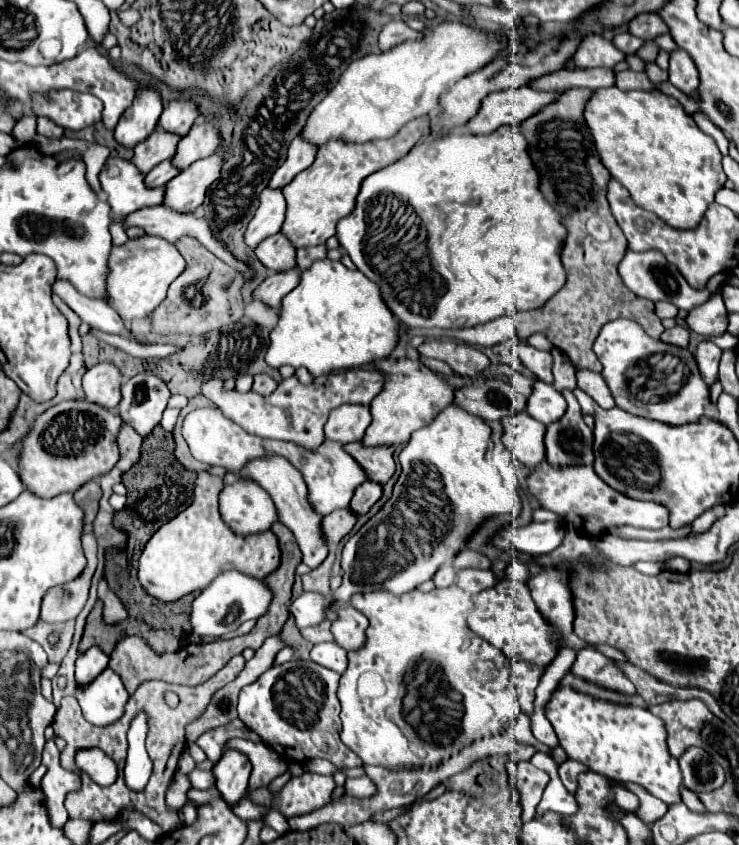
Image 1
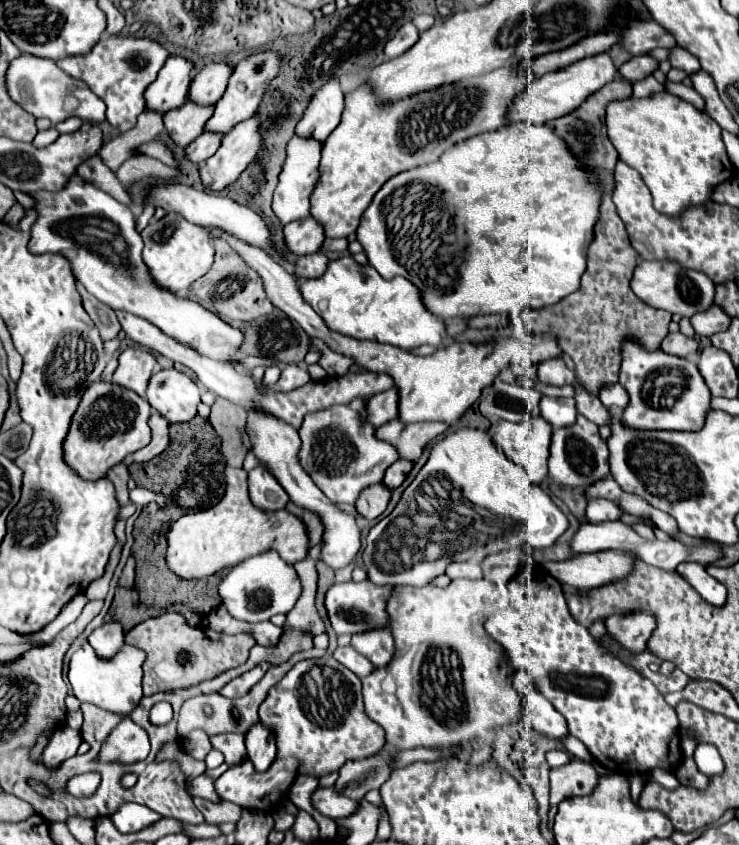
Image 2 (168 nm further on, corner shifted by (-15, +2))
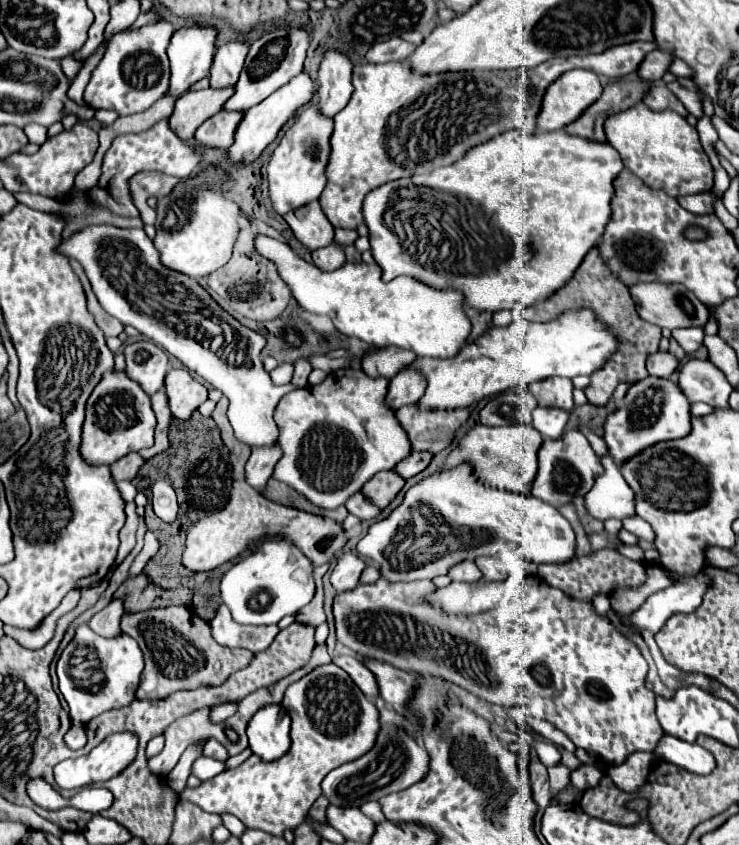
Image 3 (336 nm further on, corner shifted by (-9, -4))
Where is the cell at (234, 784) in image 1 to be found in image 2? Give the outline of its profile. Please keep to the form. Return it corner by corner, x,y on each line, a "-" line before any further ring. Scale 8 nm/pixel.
259,722
247,732
247,758
253,762
255,772
265,772
277,754
275,742
271,740
271,732
267,732
267,728
263,728

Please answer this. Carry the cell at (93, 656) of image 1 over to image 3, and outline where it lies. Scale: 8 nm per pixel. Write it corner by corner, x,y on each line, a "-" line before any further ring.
113,598
101,612
97,612
97,614
91,618
89,626
91,626
97,634
113,638
113,636
117,636
117,634
121,632
119,622
121,622
123,612
125,612
125,610
123,610
123,600

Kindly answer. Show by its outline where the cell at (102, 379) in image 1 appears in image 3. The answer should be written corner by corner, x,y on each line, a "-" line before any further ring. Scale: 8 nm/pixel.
135,342
125,346
127,374
137,380
149,396
165,386
165,376
169,372
167,354
153,342

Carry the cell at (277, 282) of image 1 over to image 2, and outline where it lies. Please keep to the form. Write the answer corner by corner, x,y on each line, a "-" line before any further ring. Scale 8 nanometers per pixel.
315,252
311,256
301,256
295,260
295,276
299,278
319,278
323,276
325,268
327,268
329,258
323,252

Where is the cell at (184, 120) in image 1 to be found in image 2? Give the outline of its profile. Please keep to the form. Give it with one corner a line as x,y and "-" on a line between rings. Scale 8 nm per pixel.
207,64
201,72
195,74
189,86
189,100
199,106
213,106
223,96
227,80
233,70
227,64

